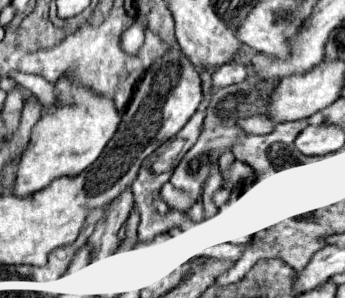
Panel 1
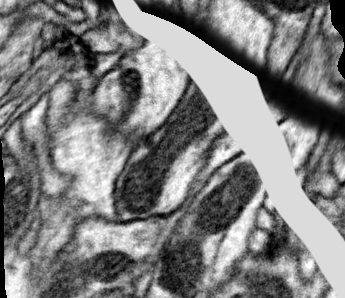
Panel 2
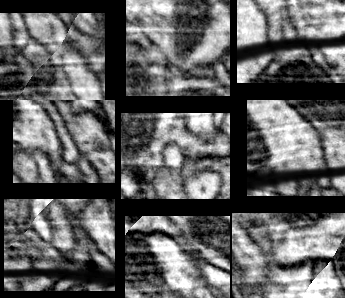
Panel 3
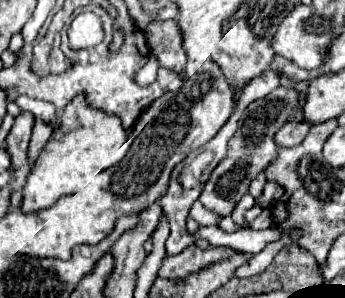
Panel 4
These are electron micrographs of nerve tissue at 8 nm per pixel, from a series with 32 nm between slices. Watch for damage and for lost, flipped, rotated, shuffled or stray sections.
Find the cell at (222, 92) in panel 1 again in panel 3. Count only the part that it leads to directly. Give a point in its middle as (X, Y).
(52, 72)

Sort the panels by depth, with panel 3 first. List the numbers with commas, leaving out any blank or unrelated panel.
3, 2, 4, 1

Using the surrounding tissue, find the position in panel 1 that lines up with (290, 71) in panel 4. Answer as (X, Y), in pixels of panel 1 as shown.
(260, 62)

